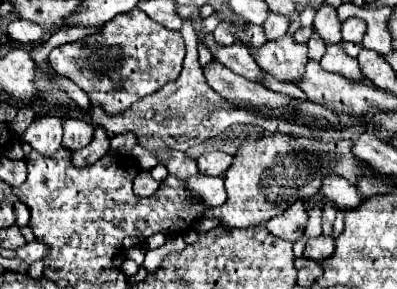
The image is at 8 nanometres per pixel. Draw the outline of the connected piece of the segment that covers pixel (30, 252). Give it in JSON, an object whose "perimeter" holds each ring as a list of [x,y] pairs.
{"perimeter":[[[38,240],[28,242],[28,244],[24,244],[20,250],[16,250],[18,258],[22,258],[26,264],[34,264],[34,262],[42,260],[42,258],[46,256],[46,252],[48,252],[48,246],[42,244],[42,242],[38,242]]]}

